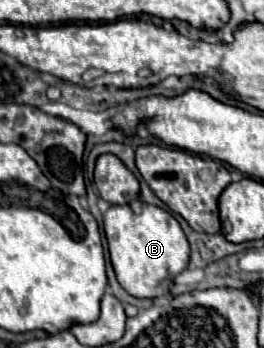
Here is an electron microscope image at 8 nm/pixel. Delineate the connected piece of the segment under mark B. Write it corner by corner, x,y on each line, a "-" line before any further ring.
142,203
140,213
134,213
130,205
110,205
104,213
104,233
118,283
134,297
164,297
170,289
164,289
162,283
188,265
190,247
180,223
156,205

